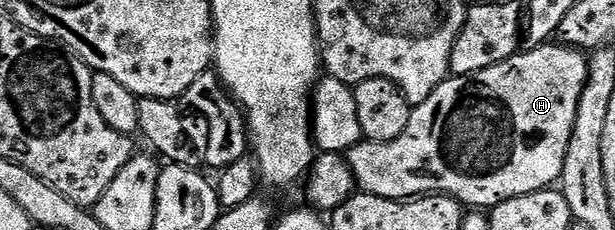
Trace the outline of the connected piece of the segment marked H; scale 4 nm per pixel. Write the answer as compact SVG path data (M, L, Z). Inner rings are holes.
M551 42L543 44L541 48L519 51L512 58L508 58L496 66L488 66L488 70L480 70L476 74L467 76L450 76L440 86L436 86L436 90L432 90L432 94L423 104L417 105L411 111L408 126L404 126L404 134L400 134L400 138L392 138L388 142L363 139L361 143L350 147L349 151L345 153L345 157L346 161L350 163L354 183L361 191L389 200L413 200L416 196L433 196L435 194L453 196L463 206L469 206L474 210L489 210L508 198L532 194L542 188L557 185L562 179L564 158L568 154L572 126L576 122L576 110L580 106L580 94L584 90L587 74L588 60L579 49L567 48L561 42Z

